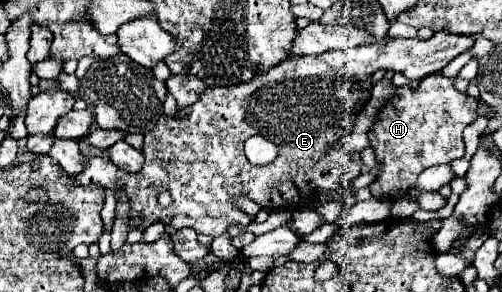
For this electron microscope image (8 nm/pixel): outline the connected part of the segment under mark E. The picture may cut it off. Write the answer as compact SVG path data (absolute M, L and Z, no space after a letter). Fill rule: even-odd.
M436 32L430 40L410 38L410 40L398 40L392 38L384 46L356 46L350 50L332 50L318 56L298 56L288 58L288 62L282 62L282 66L274 66L268 74L260 74L252 78L252 82L236 84L236 86L216 86L208 88L198 102L188 106L188 110L178 110L176 118L162 116L156 122L156 128L144 136L144 168L136 174L126 174L124 170L116 170L112 162L98 156L84 156L84 170L80 174L70 176L74 186L86 184L86 178L92 178L94 184L100 184L102 188L110 188L116 192L116 188L124 188L130 194L132 202L132 222L130 228L138 224L134 220L136 216L144 216L144 228L152 222L160 220L162 224L172 224L176 230L190 226L198 234L206 236L222 236L228 226L240 224L242 228L248 226L250 216L244 214L240 208L232 204L234 196L248 196L250 200L258 202L262 208L268 210L298 210L306 208L316 200L318 192L334 190L334 198L348 198L342 196L340 184L352 182L360 174L360 154L348 148L330 148L340 136L346 136L348 130L352 130L352 122L356 120L356 114L362 110L362 106L368 102L374 82L370 76L380 70L392 70L408 76L410 80L418 80L426 74L440 72L450 60L454 60L458 54L468 50L474 44L472 36L456 36L456 34L444 34ZM252 134L262 134L264 138L276 142L280 146L280 156L266 166L254 166L244 156L244 142ZM170 192L172 204L168 208L162 208L158 204L158 194Z

